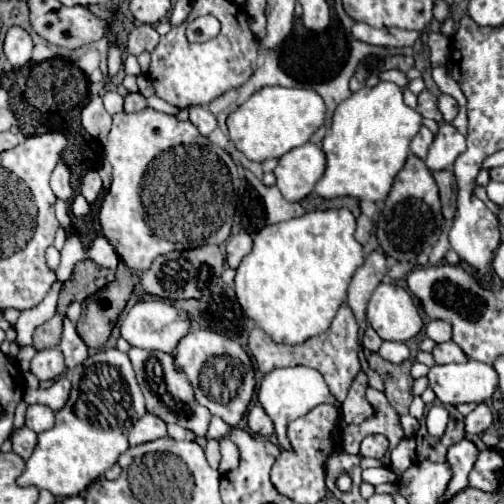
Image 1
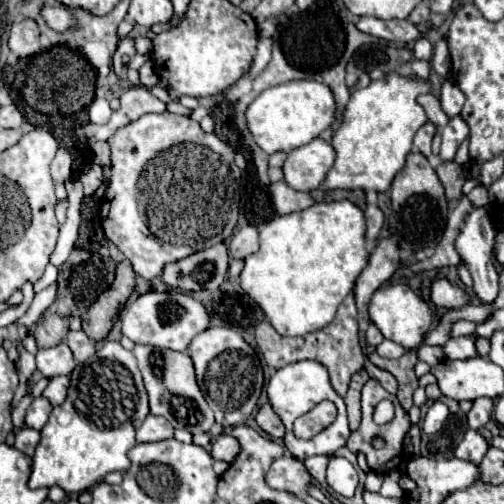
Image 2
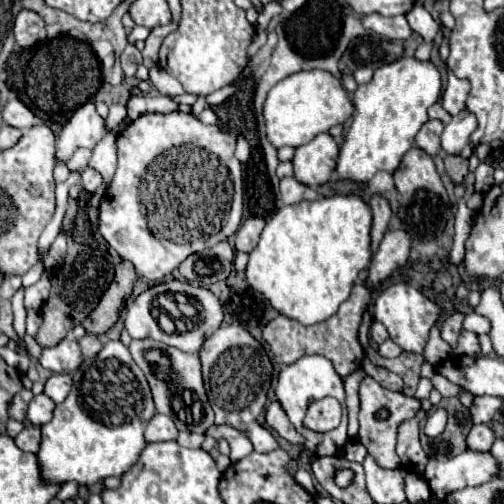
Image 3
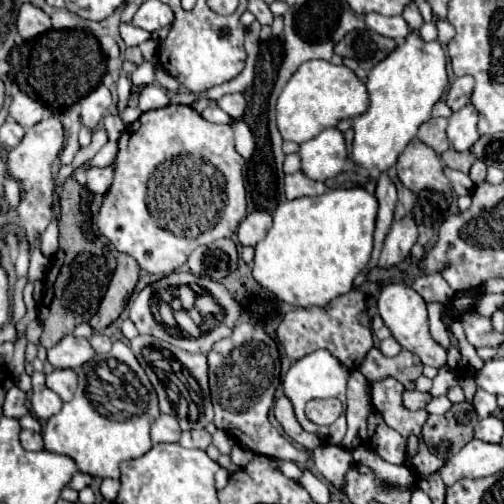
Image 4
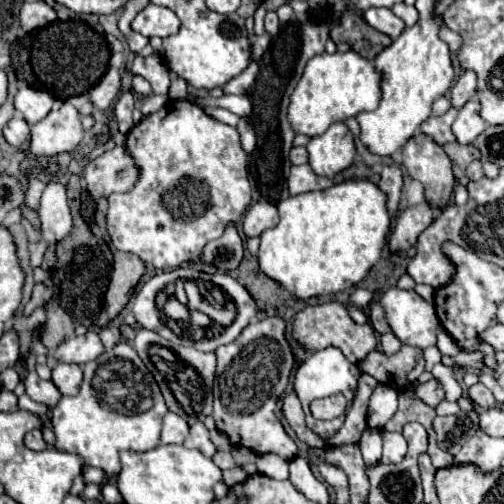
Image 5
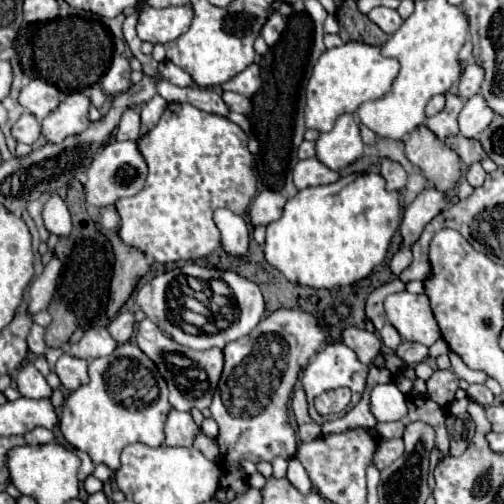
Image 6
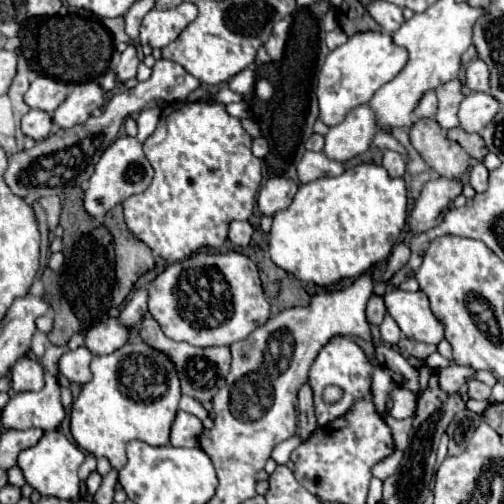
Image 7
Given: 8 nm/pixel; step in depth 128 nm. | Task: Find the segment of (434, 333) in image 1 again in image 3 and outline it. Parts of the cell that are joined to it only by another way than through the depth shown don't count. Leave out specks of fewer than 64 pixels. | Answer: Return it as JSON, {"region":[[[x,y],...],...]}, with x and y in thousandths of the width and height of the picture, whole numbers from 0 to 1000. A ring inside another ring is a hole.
{"region":[[[937,615],[933,623],[925,623],[917,651],[933,655],[940,663],[960,663],[960,659],[968,659],[968,635],[960,635],[960,627],[944,627],[944,619]]]}

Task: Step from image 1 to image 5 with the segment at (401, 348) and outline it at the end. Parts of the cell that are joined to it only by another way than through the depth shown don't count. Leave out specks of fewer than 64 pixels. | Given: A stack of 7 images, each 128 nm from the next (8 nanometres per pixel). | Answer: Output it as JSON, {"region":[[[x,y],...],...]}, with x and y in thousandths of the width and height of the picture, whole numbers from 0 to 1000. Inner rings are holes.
{"region":[[[770,659],[770,663],[762,663],[758,671],[754,671],[754,683],[758,683],[758,698],[766,702],[766,706],[778,706],[778,702],[786,702],[790,694],[794,694],[794,675],[778,663],[778,659]]]}

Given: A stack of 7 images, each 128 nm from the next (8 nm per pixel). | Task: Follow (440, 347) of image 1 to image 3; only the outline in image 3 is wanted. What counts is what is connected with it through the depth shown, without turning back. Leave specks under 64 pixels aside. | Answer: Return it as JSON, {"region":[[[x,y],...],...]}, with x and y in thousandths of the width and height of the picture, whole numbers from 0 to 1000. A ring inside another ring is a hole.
{"region":[[[917,655],[913,671],[909,671],[909,683],[897,694],[897,702],[901,706],[948,706],[952,702],[952,683],[948,683],[944,663]]]}

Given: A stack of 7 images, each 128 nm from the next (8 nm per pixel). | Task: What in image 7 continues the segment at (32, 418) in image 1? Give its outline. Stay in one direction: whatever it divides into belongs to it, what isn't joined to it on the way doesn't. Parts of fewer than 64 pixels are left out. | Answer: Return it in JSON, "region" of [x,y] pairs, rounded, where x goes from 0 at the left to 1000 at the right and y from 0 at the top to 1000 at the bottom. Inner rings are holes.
{"region":[[[40,710],[24,730],[24,774],[28,778],[75,778],[87,770],[87,734],[71,714]]]}

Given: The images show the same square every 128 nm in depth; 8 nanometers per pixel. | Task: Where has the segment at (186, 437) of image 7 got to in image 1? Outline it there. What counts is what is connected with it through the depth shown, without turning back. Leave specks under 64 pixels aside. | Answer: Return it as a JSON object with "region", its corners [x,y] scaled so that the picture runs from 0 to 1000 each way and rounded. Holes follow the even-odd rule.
{"region":[[[286,821],[254,857],[254,877],[258,885],[274,885],[298,873],[313,873],[329,865],[329,837],[302,825],[302,821]]]}

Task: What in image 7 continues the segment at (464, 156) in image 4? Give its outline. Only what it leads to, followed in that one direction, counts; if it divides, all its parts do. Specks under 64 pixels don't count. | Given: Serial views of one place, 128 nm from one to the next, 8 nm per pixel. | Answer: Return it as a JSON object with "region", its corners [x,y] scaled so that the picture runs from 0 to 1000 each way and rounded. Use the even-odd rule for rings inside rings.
{"region":[[[897,254],[897,262],[889,262],[885,274],[909,282],[921,294],[921,302],[940,317],[956,317],[968,306],[968,298],[960,294],[960,278],[948,266],[929,266],[917,254]]]}

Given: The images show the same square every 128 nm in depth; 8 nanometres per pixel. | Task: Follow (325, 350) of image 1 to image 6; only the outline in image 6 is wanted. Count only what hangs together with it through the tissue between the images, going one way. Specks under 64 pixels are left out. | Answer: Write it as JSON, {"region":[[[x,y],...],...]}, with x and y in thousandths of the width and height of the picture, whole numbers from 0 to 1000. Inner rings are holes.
{"region":[[[706,647],[683,651],[675,679],[687,683],[690,690],[698,690],[718,722],[734,722],[738,706],[746,706],[758,687],[758,679],[750,675],[750,667],[742,659],[730,659],[730,655],[718,655]]]}

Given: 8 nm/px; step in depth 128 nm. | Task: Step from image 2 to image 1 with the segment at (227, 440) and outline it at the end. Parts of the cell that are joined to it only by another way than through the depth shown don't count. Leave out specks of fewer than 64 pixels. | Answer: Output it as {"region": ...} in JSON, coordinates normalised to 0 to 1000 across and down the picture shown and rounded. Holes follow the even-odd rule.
{"region":[[[413,873],[413,881],[409,881],[405,897],[409,897],[409,913],[413,913],[413,921],[417,921],[417,925],[429,933],[429,929],[433,929],[433,921],[437,921],[437,893],[433,893],[433,873]]]}

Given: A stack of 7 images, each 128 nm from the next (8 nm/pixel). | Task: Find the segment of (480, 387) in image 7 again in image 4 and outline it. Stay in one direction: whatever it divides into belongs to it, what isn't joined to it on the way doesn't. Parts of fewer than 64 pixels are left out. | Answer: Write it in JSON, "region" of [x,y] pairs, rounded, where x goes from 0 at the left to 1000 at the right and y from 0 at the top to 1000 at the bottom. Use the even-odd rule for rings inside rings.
{"region":[[[948,774],[948,778],[944,778],[944,786],[940,786],[940,794],[937,794],[937,806],[944,810],[944,817],[948,817],[952,829],[976,825],[980,813],[988,810],[984,786],[980,786],[980,782],[968,782],[968,778],[960,778],[960,774]]]}

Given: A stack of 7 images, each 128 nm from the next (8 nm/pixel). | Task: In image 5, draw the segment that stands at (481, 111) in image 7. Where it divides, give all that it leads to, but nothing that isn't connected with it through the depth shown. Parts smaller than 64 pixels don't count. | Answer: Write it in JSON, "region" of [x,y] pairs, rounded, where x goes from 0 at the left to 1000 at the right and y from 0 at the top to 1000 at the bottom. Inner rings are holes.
{"region":[[[933,198],[913,214],[909,234],[897,246],[897,262],[909,286],[921,286],[921,290],[937,286],[964,258],[964,246],[960,238],[952,238],[948,222],[952,222],[952,206],[944,198]]]}

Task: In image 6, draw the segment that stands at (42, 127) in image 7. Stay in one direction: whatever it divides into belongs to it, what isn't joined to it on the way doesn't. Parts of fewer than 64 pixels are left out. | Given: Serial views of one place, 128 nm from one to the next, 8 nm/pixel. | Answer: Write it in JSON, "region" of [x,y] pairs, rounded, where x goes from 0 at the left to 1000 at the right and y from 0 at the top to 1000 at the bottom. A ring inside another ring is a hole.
{"region":[[[48,222],[32,246],[24,250],[24,270],[36,278],[36,282],[48,282],[48,286],[67,286],[75,274],[79,274],[79,246],[75,238],[60,226],[60,222]]]}

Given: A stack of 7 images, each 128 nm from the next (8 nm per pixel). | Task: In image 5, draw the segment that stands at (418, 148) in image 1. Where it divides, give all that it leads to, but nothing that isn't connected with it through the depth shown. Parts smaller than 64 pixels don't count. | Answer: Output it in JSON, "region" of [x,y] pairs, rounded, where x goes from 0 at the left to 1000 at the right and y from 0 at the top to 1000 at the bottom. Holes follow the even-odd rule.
{"region":[[[893,214],[881,230],[869,230],[869,234],[861,234],[861,230],[853,230],[837,250],[833,250],[833,258],[845,266],[845,270],[853,270],[865,286],[873,286],[873,290],[881,290],[881,286],[889,286],[889,282],[901,282],[901,270],[897,270],[897,258],[893,258],[893,250],[897,250],[897,242],[905,238],[905,214]]]}

